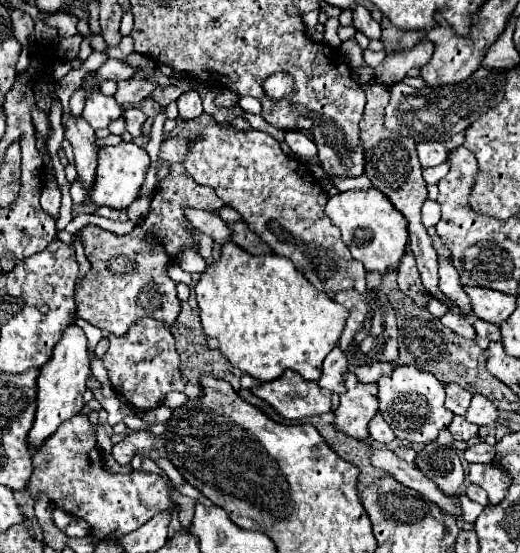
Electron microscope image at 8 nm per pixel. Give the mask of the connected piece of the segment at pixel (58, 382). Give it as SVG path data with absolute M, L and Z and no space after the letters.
M71 323L65 329L59 345L55 345L51 361L47 365L43 365L41 375L37 379L37 413L35 413L33 427L27 435L29 447L39 449L43 445L43 441L49 439L63 421L71 419L73 415L77 415L83 409L83 405L85 405L83 393L87 389L89 373L91 373L91 369L89 369L89 357L87 357L87 337L75 323Z

